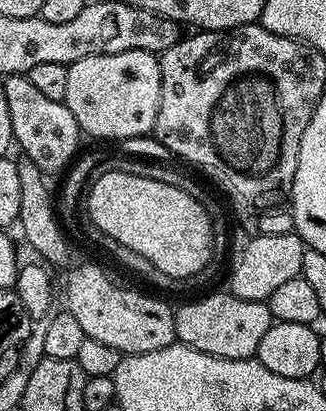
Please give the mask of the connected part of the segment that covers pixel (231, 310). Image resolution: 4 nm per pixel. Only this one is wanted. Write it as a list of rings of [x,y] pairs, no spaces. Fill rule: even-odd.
[[[231,291],[205,292],[175,310],[176,341],[222,359],[252,359],[266,331],[274,324],[267,301],[238,299]]]

